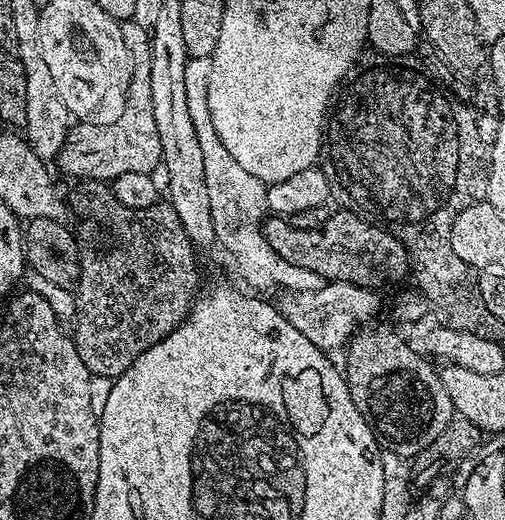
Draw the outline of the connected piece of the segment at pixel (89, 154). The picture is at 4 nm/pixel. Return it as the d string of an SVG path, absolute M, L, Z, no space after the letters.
M139 18L123 20L122 41L130 49L132 76L126 97L126 109L114 125L94 125L77 122L69 126L68 136L58 156L58 164L68 175L81 179L103 179L111 181L122 173L146 173L152 175L161 166L164 154L158 141L158 128L154 122L154 104L150 97L150 45L149 28L139 23Z

